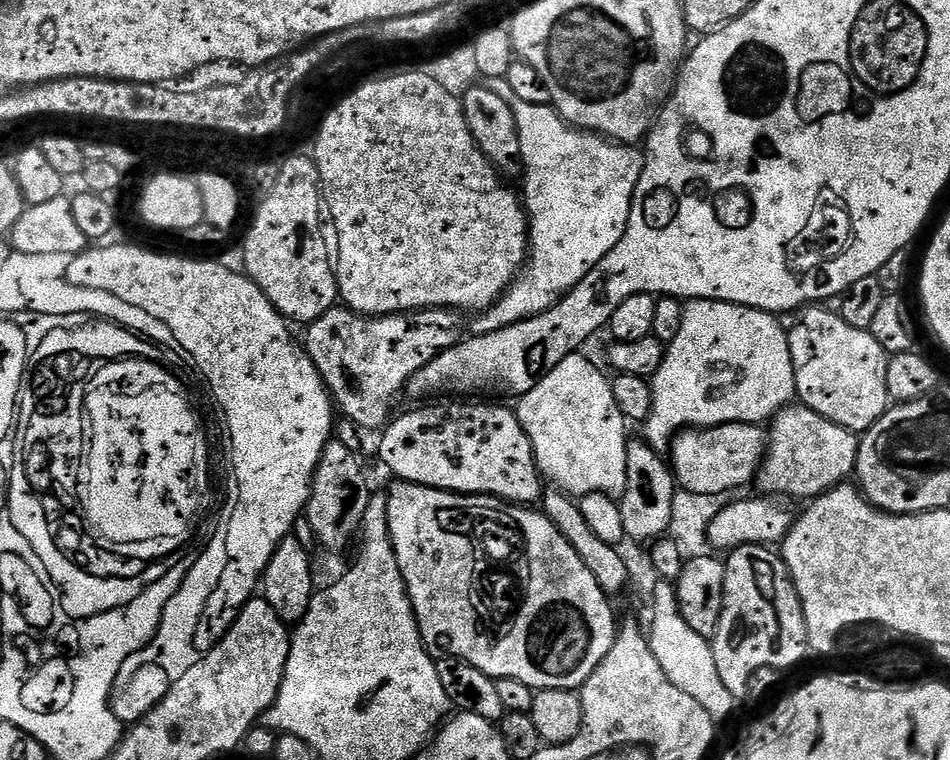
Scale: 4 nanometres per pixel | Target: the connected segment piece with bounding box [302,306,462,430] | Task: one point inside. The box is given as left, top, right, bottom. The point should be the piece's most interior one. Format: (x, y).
(365, 361)

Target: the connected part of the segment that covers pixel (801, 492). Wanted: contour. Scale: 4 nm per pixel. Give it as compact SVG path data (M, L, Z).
M796 402L780 409L770 421L766 432L766 451L756 474L755 487L769 498L789 498L811 501L831 488L845 483L856 471L860 449L857 433L838 426L822 414Z

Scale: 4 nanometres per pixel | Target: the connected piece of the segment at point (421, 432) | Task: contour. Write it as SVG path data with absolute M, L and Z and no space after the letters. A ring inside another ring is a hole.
M432 402L427 406L416 406L413 412L397 420L395 417L383 429L380 460L393 472L396 480L437 488L443 492L458 492L462 496L497 496L510 504L535 505L542 496L542 477L536 469L532 443L526 430L522 430L522 422L515 411L511 407L503 408L500 404L503 403Z

